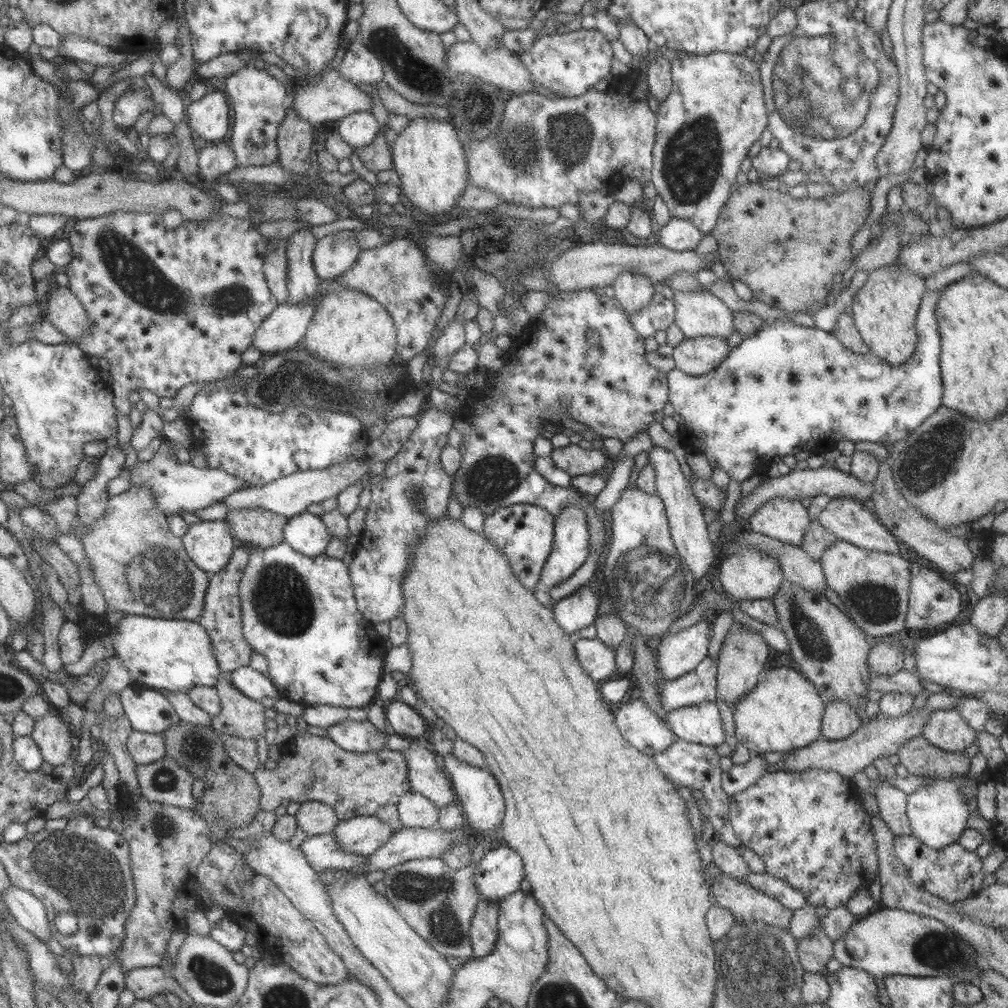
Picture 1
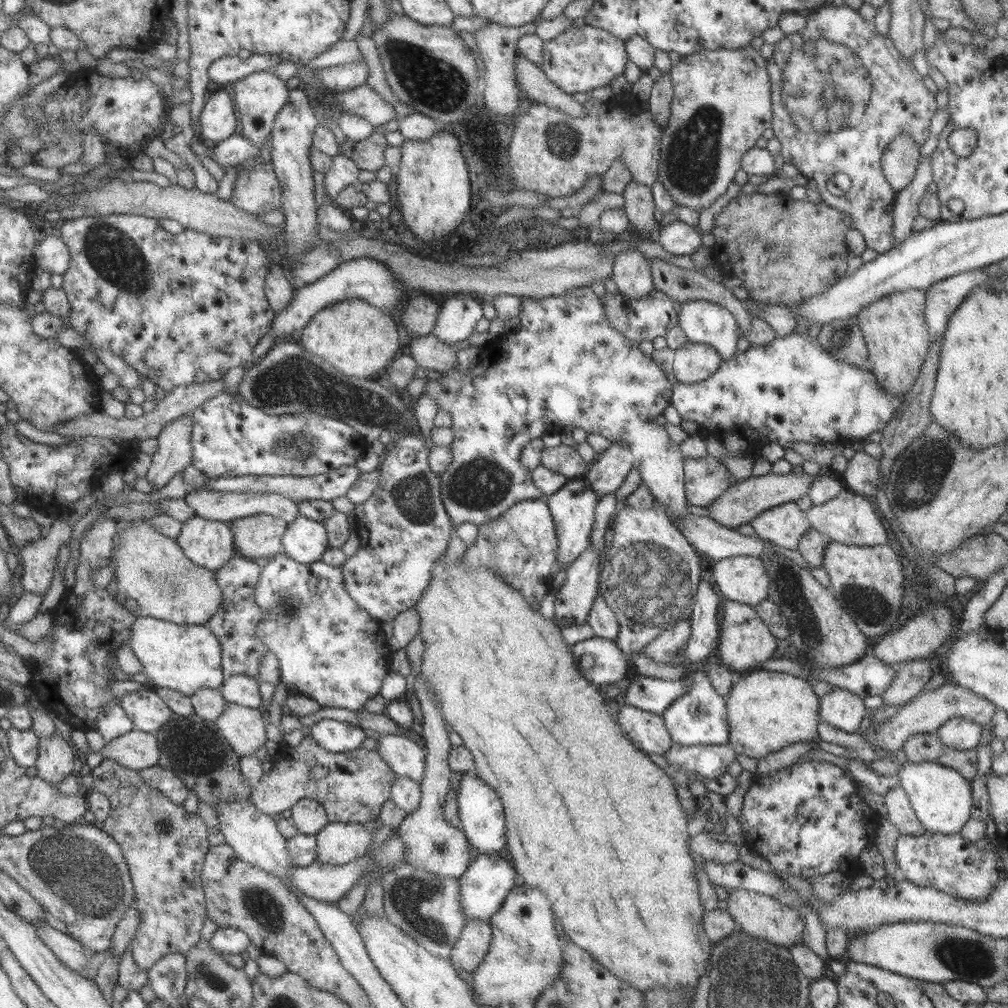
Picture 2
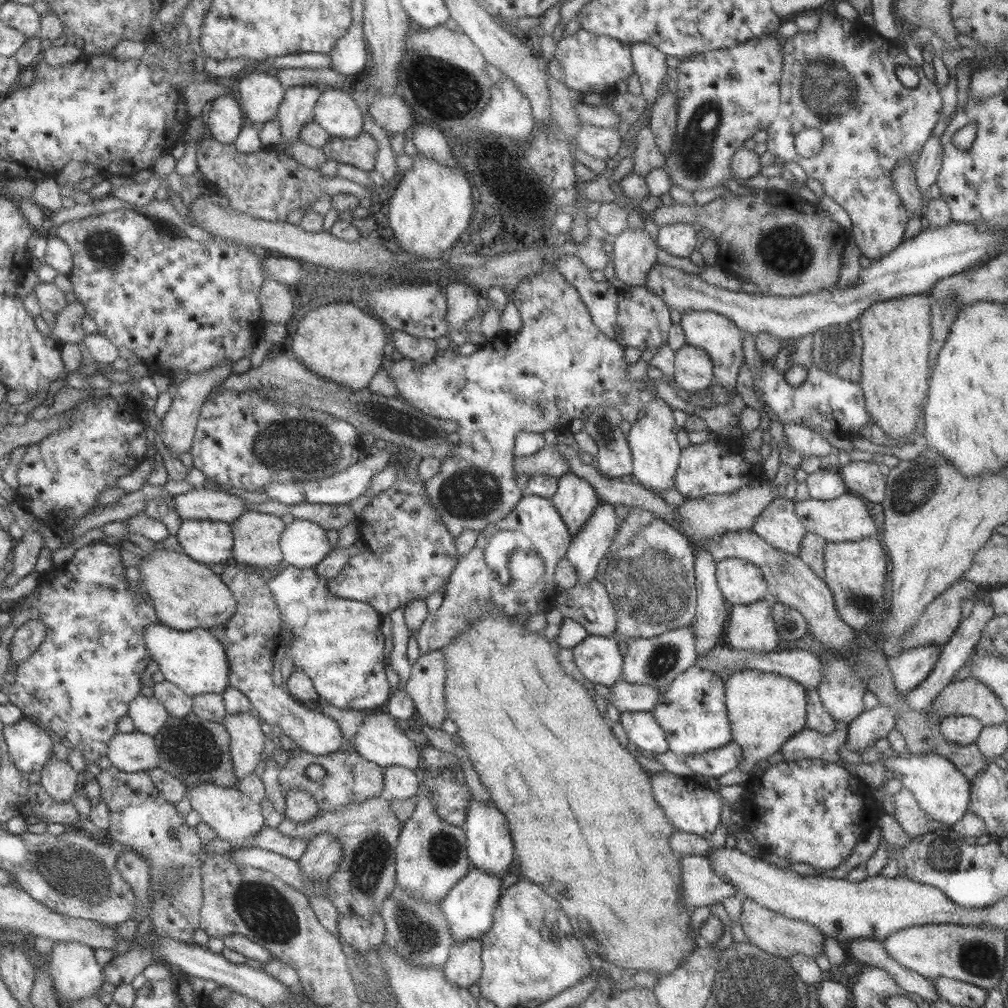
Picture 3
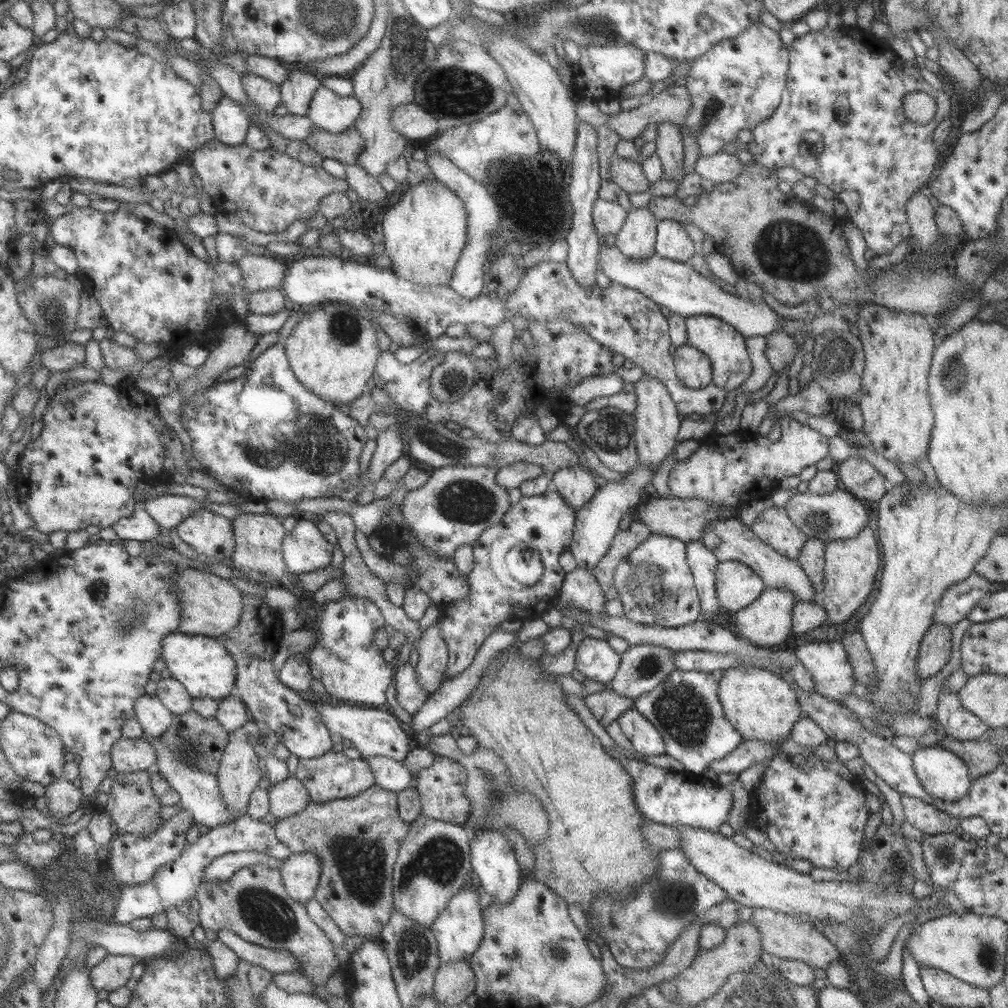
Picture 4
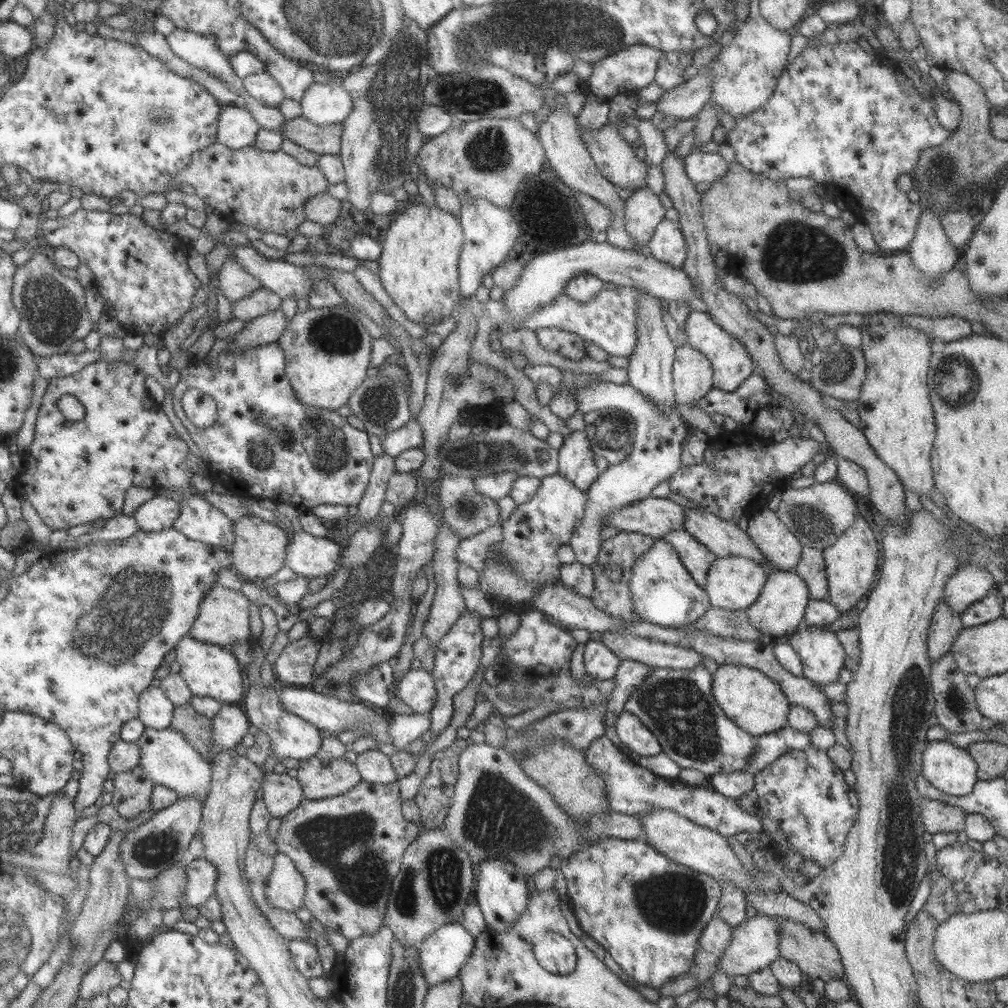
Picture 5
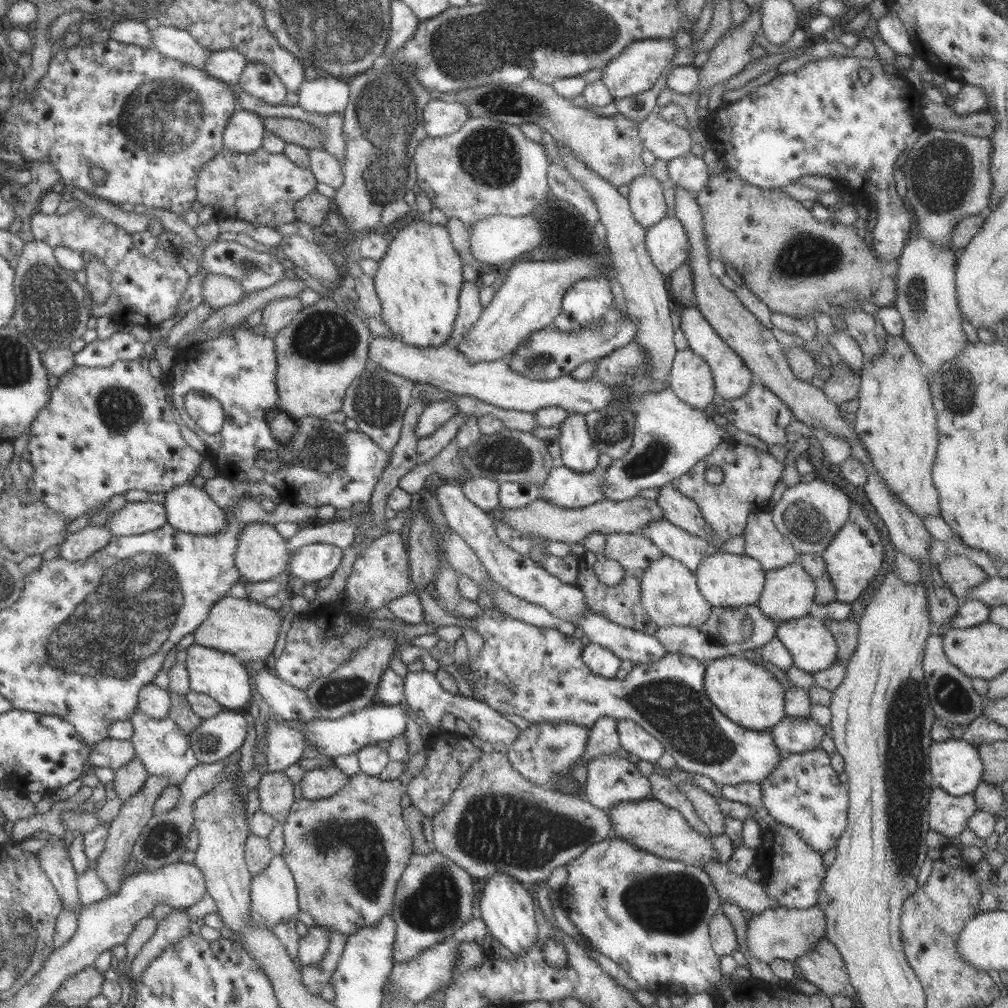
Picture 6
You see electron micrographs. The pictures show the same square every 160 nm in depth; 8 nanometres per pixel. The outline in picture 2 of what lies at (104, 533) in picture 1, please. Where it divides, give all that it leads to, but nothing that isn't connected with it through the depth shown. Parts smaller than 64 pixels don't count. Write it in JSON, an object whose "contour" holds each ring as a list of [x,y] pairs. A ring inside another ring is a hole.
{"contour":[[[190,414],[179,415],[160,428],[160,434],[156,436],[157,450],[150,456],[152,461],[145,476],[151,486],[160,489],[177,472],[190,464],[191,431],[192,416]],[[137,518],[133,522],[125,522],[125,527],[116,533],[112,556],[108,558],[108,562],[111,558],[115,559],[113,580],[116,582],[118,597],[122,601],[129,598],[135,600],[143,617],[175,624],[203,625],[215,614],[222,601],[221,589],[215,582],[214,571],[193,564],[184,555],[175,539],[154,530],[149,520]]]}

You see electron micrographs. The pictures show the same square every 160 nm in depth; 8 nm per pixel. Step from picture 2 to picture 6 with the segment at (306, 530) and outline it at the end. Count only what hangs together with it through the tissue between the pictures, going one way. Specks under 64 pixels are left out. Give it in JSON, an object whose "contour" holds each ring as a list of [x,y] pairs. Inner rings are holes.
{"contour":[[[313,542],[300,546],[288,560],[286,574],[302,583],[316,582],[329,577],[339,566],[342,550],[325,542]]]}

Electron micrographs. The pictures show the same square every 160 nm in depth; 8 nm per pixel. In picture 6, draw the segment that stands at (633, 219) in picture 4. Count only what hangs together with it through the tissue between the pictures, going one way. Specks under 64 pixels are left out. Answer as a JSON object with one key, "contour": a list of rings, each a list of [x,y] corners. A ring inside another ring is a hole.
{"contour":[[[649,172],[635,177],[628,184],[628,203],[634,219],[644,229],[667,216],[663,187]]]}

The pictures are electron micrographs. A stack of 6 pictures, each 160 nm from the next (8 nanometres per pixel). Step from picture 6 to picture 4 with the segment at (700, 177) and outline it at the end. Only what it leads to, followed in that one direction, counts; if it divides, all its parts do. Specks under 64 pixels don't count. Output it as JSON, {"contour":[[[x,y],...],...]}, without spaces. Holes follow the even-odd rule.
{"contour":[[[719,151],[709,156],[698,156],[694,162],[694,172],[705,180],[722,183],[739,176],[742,166],[733,153]]]}

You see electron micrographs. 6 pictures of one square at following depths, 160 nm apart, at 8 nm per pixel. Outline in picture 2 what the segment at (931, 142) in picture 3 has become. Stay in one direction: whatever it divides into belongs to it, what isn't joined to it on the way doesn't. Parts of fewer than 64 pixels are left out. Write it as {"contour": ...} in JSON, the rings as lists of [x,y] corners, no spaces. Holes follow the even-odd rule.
{"contour":[[[930,158],[918,162],[912,181],[903,190],[896,193],[893,205],[893,247],[899,248],[903,239],[911,235],[911,224],[918,215],[920,198],[926,193],[927,185],[932,181]]]}

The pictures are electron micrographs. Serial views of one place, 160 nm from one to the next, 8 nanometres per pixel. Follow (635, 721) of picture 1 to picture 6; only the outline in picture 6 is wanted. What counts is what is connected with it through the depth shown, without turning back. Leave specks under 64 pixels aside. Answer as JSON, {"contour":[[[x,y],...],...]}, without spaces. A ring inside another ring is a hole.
{"contour":[[[618,720],[616,732],[620,747],[629,755],[635,755],[641,761],[647,761],[653,765],[661,758],[664,752],[660,742],[645,733],[641,726],[633,720]]]}

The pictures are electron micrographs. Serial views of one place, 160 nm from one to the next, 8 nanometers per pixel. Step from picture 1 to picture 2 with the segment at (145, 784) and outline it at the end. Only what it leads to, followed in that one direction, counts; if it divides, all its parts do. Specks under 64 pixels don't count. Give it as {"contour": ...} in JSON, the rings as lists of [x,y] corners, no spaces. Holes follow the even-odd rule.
{"contour":[[[156,766],[138,771],[139,778],[149,788],[159,792],[164,798],[177,805],[182,805],[187,798],[188,788],[173,772]]]}

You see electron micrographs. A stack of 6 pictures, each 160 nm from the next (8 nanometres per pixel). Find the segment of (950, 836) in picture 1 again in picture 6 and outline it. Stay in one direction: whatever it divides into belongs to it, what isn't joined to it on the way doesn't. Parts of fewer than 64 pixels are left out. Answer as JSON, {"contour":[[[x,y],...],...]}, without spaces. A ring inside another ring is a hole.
{"contour":[[[965,740],[933,742],[928,756],[933,785],[950,796],[972,794],[982,781],[983,764],[977,747]]]}

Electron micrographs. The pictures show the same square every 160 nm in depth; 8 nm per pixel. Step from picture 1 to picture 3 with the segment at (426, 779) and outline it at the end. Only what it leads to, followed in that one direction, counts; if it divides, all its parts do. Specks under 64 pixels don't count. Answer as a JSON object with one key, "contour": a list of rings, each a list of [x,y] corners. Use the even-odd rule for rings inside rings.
{"contour":[[[377,712],[365,716],[355,732],[353,752],[383,769],[403,766],[414,771],[419,768],[420,752],[400,728],[390,715]]]}

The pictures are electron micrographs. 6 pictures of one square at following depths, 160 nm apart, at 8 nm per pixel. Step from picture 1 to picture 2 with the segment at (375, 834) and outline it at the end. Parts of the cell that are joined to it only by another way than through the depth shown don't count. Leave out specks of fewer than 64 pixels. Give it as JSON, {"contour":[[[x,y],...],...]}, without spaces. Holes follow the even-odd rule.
{"contour":[[[333,821],[324,824],[314,837],[317,863],[343,865],[365,856],[371,831],[367,822]]]}

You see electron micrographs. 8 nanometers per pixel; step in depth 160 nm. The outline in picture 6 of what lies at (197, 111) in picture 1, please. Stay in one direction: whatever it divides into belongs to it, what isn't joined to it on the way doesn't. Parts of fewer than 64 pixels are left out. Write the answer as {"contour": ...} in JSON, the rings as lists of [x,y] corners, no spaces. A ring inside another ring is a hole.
{"contour":[[[237,108],[224,126],[223,146],[233,153],[255,152],[258,148],[262,148],[264,131],[260,117]]]}

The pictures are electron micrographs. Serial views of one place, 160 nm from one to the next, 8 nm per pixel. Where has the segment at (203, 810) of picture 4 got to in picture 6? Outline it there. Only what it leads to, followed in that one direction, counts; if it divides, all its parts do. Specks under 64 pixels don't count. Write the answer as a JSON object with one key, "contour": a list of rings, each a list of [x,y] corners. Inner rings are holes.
{"contour":[[[139,710],[128,720],[133,727],[133,735],[130,737],[134,749],[134,758],[141,762],[148,775],[157,775],[167,778],[171,785],[179,786],[181,780],[189,773],[199,761],[191,752],[189,736],[183,734],[173,720],[168,717],[161,719],[147,718],[147,715]]]}

